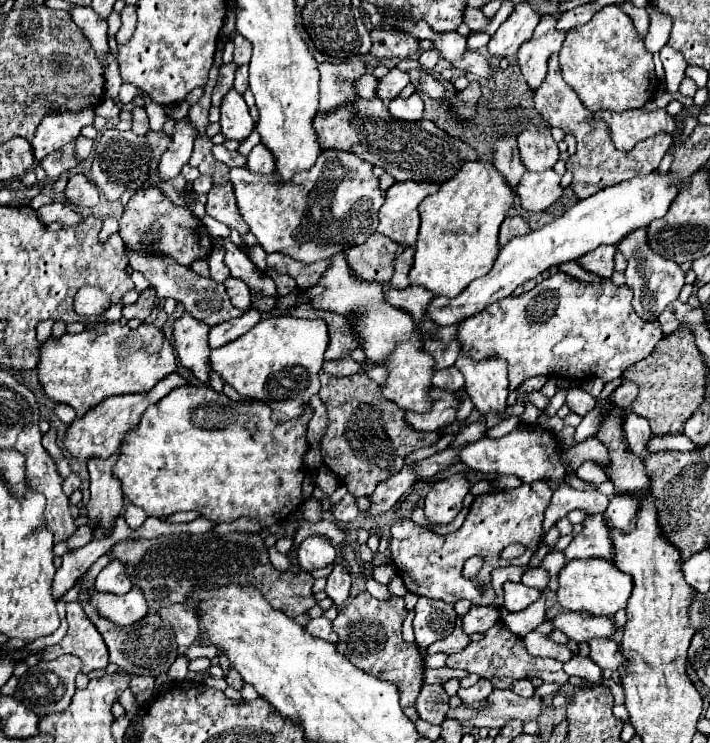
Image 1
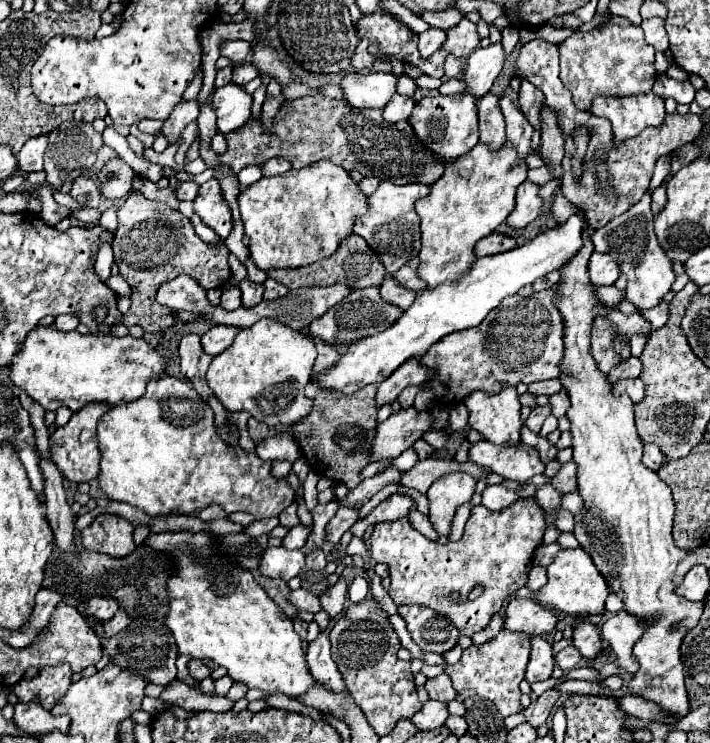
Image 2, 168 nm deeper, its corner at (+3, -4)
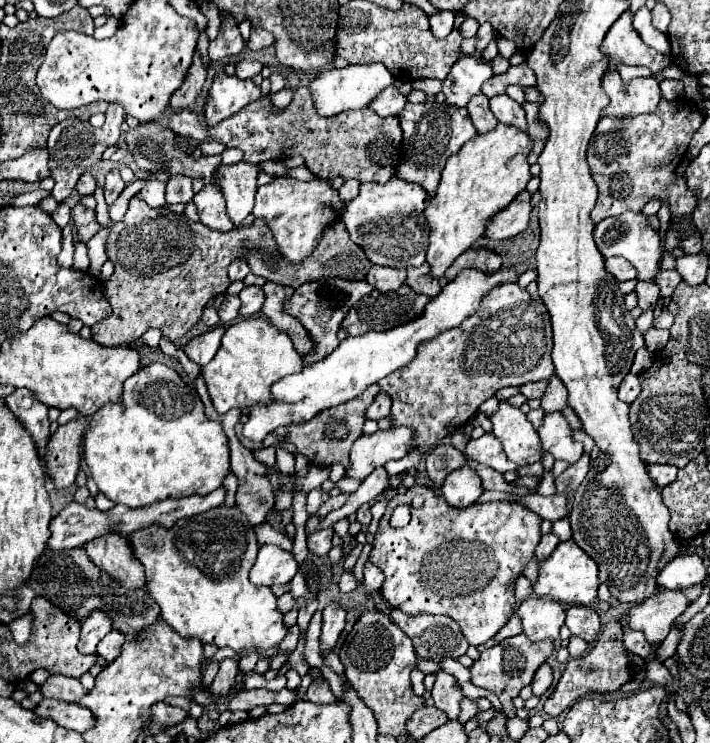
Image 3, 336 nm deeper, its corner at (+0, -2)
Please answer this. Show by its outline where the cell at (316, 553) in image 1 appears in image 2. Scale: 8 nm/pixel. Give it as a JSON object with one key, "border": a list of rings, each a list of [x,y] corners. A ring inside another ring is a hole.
{"border":[[[267,547],[259,563],[259,571],[263,577],[283,579],[283,581],[297,577],[303,567],[305,567],[303,551],[301,549],[291,551],[285,547]]]}

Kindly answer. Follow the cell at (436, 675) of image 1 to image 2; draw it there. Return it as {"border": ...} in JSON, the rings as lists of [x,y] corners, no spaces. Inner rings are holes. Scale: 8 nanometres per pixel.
{"border":[[[441,673],[441,675],[433,677],[433,679],[429,679],[425,683],[425,689],[429,693],[429,699],[437,699],[437,701],[443,701],[443,703],[449,703],[449,701],[453,701],[457,697],[447,673]]]}

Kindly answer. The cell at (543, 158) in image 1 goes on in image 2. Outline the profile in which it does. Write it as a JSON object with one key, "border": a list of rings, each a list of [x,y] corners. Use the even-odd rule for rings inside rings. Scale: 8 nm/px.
{"border":[[[503,95],[499,99],[499,107],[501,113],[505,117],[505,125],[507,125],[507,139],[513,141],[517,153],[521,159],[525,159],[531,153],[531,135],[533,135],[533,127],[529,125],[529,121],[523,117],[523,113],[513,105],[513,101]]]}

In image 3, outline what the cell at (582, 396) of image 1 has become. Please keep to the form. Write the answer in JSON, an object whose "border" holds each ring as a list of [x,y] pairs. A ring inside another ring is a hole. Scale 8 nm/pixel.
{"border":[[[550,377],[548,387],[542,395],[542,409],[546,413],[550,411],[562,411],[568,405],[568,391],[562,385],[562,381],[558,377]]]}

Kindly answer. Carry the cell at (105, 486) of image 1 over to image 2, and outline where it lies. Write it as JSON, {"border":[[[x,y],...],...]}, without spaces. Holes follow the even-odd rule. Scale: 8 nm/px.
{"border":[[[101,515],[95,523],[81,531],[83,549],[105,553],[121,559],[137,549],[133,541],[133,525],[117,515]]]}

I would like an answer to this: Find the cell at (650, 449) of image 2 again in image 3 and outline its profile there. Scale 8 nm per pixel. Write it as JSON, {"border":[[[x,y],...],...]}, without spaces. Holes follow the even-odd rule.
{"border":[[[650,463],[650,465],[648,465],[648,471],[650,471],[652,481],[654,481],[658,487],[664,487],[664,485],[670,485],[670,483],[676,479],[678,467],[662,465],[662,463]]]}

